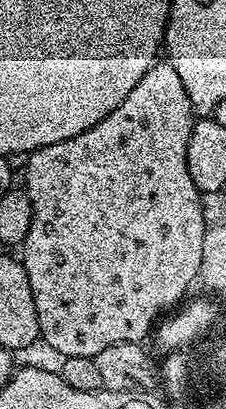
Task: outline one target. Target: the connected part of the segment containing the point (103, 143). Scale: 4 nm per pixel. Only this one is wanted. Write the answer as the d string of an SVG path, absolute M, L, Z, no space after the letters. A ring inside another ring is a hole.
M160 59L153 68L145 71L145 75L141 75L141 83L137 83L137 87L133 87L133 91L129 91L129 95L125 95L125 99L112 113L105 115L101 123L81 131L81 135L73 135L73 139L46 145L29 153L28 165L21 174L21 180L24 181L22 184L29 195L29 203L33 203L33 223L29 223L29 235L25 235L21 246L21 260L25 275L29 275L29 287L33 287L33 303L37 307L42 344L45 343L53 352L60 353L60 358L94 358L101 351L105 351L105 347L113 347L115 343L146 342L161 318L170 314L173 307L178 306L188 296L187 288L191 284L196 284L201 267L203 236L209 222L207 217L203 218L204 198L189 176L187 166L189 135L196 120L197 114L191 108L185 83L181 83L181 78L178 77L177 71L173 71L170 61Z

